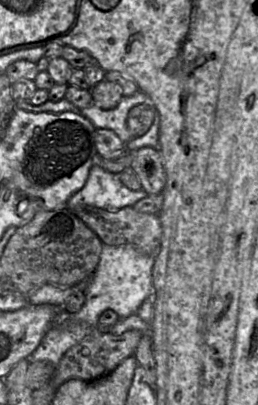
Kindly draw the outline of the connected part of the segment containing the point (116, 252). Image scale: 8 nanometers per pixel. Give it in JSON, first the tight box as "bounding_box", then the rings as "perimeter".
{"bounding_box":[57,243,156,327],"perimeter":[[[102,243],[99,264],[89,280],[85,290],[85,303],[74,314],[57,315],[57,321],[85,322],[93,327],[99,326],[99,317],[103,311],[111,309],[120,318],[137,314],[141,304],[150,296],[154,296],[152,270],[156,257],[146,255],[132,245],[111,246]]]}

